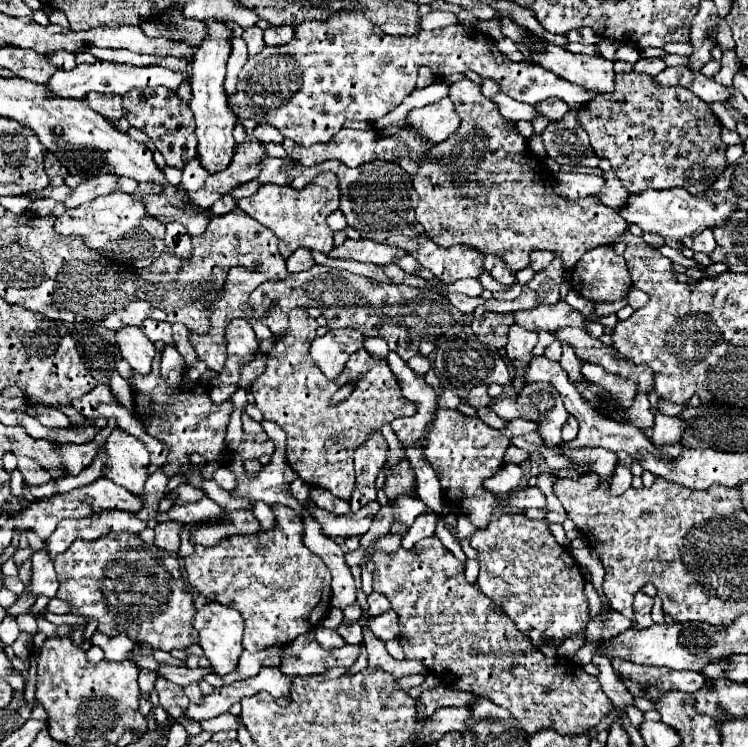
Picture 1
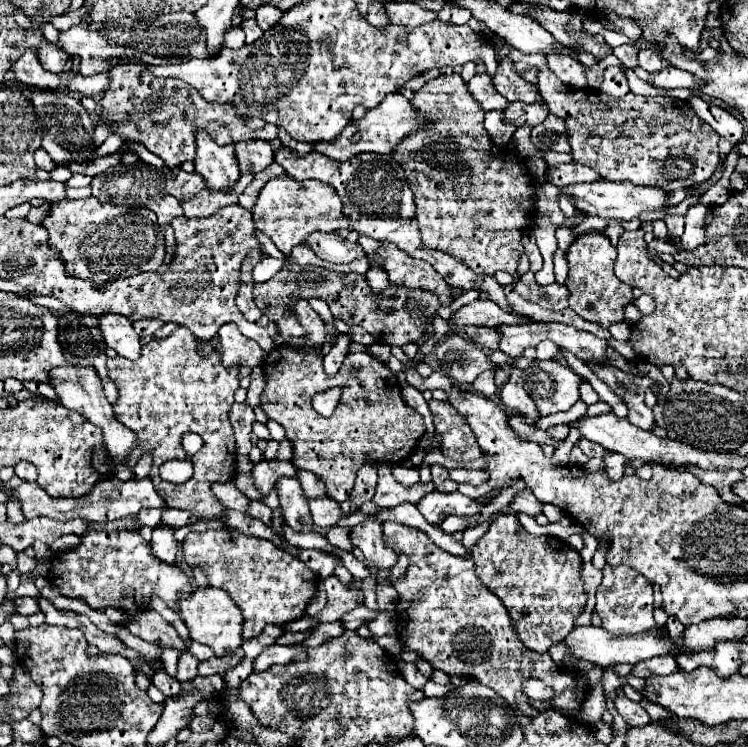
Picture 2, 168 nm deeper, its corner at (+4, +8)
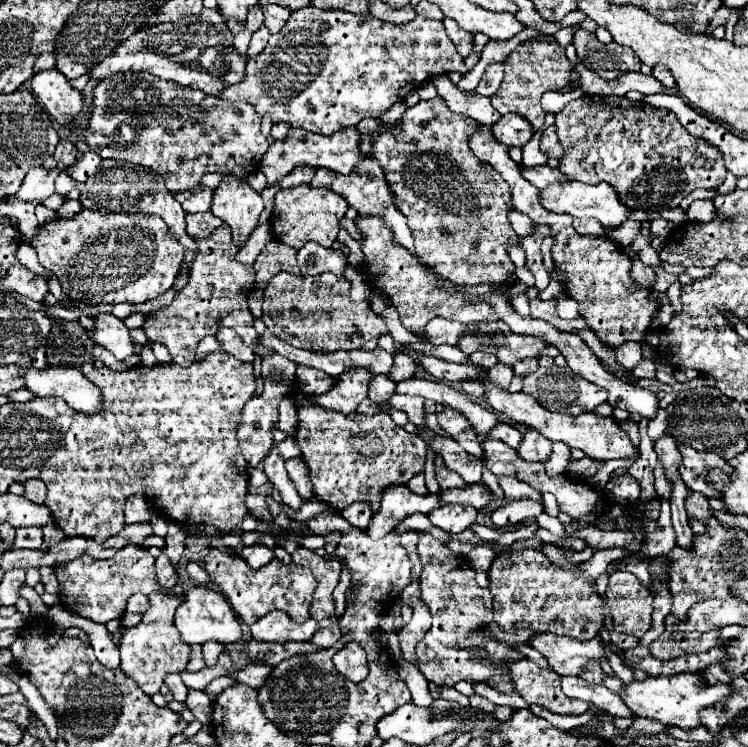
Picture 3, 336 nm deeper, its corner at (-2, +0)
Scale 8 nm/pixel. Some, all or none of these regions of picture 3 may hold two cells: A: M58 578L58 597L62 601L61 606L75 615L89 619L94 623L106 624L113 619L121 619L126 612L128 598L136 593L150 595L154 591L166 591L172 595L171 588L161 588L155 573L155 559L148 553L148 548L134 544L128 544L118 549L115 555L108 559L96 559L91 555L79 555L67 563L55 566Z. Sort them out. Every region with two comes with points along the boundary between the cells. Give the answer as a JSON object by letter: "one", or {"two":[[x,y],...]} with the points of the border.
{"A":"one"}

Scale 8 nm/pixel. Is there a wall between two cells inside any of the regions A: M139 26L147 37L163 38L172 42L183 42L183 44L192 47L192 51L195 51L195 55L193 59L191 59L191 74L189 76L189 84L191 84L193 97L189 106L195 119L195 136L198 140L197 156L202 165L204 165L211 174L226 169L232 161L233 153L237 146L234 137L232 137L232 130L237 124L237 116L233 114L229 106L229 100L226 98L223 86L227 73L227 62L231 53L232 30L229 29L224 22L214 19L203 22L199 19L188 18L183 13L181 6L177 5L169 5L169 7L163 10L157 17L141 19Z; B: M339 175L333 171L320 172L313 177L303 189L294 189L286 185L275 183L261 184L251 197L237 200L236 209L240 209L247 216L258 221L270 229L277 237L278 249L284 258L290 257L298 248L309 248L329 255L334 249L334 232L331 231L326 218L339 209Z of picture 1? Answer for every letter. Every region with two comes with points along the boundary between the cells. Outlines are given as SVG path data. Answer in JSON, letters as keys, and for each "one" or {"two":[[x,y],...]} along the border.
{"A":{"two":[[206,22],[207,32],[195,52]]},"B":"one"}

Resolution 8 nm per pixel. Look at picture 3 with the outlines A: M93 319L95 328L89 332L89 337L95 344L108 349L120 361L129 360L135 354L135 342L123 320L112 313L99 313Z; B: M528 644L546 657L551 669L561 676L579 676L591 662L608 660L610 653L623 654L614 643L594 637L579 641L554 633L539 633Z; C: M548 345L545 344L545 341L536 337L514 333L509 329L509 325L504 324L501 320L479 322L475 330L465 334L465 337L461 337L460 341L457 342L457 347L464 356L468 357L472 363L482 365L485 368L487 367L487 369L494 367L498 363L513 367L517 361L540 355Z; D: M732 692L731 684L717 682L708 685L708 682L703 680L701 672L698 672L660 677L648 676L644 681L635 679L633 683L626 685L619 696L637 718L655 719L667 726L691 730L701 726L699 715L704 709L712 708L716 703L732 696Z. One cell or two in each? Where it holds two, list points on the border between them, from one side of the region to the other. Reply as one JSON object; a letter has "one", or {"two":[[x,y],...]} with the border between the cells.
{"A":"one","B":"one","C":{"two":[[467,356],[471,352],[479,350],[489,352],[499,362]]},"D":"one"}

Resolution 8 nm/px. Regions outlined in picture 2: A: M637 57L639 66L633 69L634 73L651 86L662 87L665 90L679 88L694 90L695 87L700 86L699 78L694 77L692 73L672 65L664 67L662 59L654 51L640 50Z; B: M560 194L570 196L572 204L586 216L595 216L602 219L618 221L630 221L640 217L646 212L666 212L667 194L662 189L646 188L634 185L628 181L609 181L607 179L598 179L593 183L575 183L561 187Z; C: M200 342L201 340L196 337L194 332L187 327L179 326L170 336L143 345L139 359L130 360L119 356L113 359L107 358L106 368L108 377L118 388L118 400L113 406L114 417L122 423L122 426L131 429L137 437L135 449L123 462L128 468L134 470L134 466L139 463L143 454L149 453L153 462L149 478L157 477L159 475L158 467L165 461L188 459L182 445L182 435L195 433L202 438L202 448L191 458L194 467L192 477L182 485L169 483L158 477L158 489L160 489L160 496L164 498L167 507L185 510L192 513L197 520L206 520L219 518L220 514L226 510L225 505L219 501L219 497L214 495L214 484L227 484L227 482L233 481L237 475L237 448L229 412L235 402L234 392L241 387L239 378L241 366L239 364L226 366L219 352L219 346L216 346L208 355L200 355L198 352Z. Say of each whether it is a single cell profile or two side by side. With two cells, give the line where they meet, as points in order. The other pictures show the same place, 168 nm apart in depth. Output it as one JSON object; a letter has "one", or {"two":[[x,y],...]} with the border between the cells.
{"A":{"two":[[639,66],[650,72],[664,68]]},"B":"one","C":"one"}

